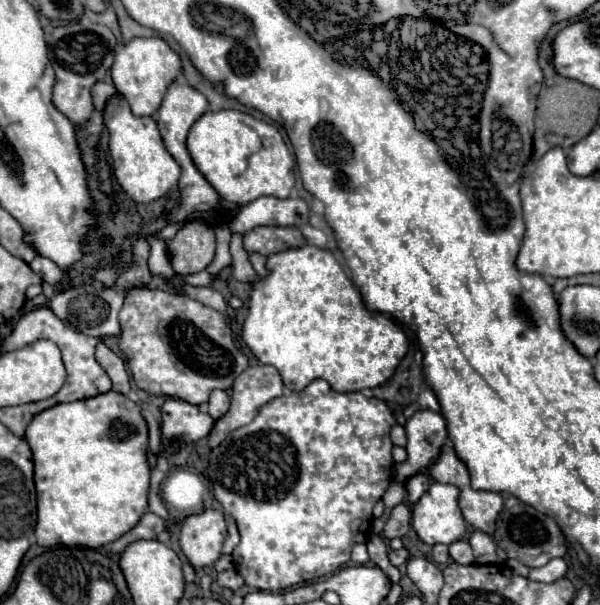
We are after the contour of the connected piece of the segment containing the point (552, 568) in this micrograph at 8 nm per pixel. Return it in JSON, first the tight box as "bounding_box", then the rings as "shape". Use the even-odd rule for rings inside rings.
{"bounding_box":[508,558,568,582],"shape":[[[552,558],[552,562],[548,562],[548,564],[542,566],[542,568],[526,568],[526,566],[520,564],[518,560],[508,560],[508,566],[510,566],[516,574],[520,574],[520,576],[524,576],[524,578],[528,578],[528,580],[534,580],[534,582],[556,582],[556,580],[560,580],[560,578],[566,574],[566,570],[568,570],[568,566],[566,566],[566,562],[564,562],[562,558]]]}

